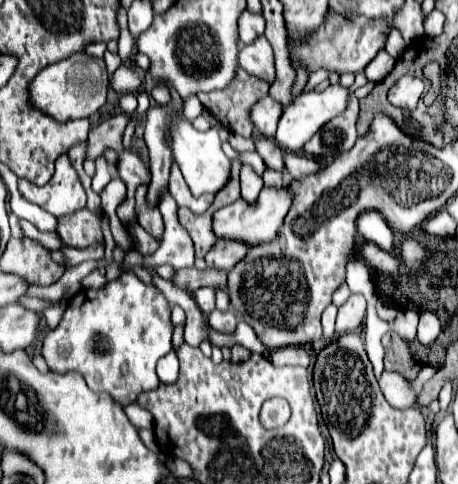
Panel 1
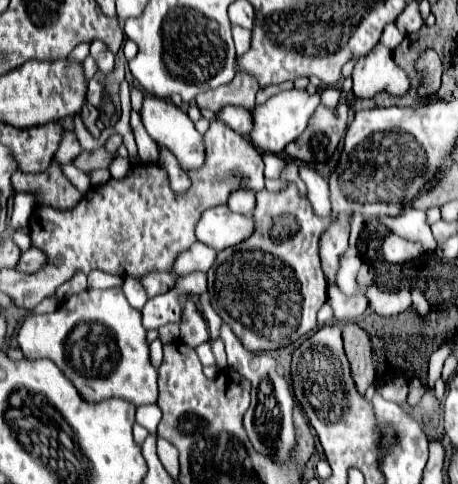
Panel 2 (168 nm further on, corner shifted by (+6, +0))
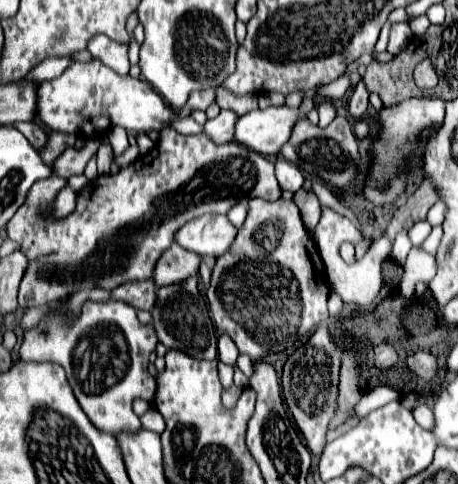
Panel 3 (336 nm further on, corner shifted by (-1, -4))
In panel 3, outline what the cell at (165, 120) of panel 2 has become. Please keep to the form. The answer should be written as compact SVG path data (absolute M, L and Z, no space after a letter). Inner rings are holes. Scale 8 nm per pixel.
M95 57L87 63L71 63L59 77L43 81L37 87L37 97L41 99L41 109L37 109L41 123L53 131L71 135L83 133L93 137L115 125L133 133L145 133L149 129L161 131L169 121L177 119L177 113L163 103L147 81L133 78L130 74L120 76Z

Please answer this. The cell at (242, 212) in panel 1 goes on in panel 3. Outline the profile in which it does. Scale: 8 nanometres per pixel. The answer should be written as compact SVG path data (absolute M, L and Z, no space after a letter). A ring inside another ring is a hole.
M201 215L177 231L175 243L199 257L219 257L229 249L235 235L237 229L225 215Z

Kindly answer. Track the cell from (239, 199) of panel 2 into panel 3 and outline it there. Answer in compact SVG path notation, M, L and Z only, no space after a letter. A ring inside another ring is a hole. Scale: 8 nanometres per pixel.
M237 203L229 213L227 213L227 219L231 221L233 227L241 227L243 221L247 217L247 205L245 203Z

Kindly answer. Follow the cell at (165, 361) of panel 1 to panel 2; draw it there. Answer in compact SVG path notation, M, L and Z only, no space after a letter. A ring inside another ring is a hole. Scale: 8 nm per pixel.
M159 339L150 344L150 361L156 369L160 367L163 361L163 344Z

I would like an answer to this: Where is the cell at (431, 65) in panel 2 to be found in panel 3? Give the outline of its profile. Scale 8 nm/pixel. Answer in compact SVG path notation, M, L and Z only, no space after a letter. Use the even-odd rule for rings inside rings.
M423 59L415 67L413 77L415 77L417 87L421 87L421 89L433 89L437 85L437 73L435 73L435 69L433 69L433 65L431 65L429 59Z

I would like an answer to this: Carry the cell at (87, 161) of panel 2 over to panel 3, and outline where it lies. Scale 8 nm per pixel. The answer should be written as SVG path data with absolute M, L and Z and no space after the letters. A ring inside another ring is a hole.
M95 138L85 141L85 147L81 151L77 151L73 147L69 147L67 151L63 151L63 155L59 155L59 159L55 159L55 163L53 163L55 175L65 177L65 179L69 179L71 175L81 175L89 159L96 154L100 146L100 141L93 139Z

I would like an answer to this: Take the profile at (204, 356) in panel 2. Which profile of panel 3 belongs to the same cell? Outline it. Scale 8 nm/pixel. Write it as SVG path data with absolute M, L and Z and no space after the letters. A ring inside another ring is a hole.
M219 363L219 381L221 381L223 389L231 387L233 385L233 367L229 367L225 363Z

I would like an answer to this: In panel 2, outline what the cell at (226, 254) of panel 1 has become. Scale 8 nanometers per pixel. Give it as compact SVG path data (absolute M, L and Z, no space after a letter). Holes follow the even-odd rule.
M198 241L176 259L172 273L174 275L190 275L194 271L206 273L212 267L212 261L216 261L216 255L218 251L214 247L208 247Z

